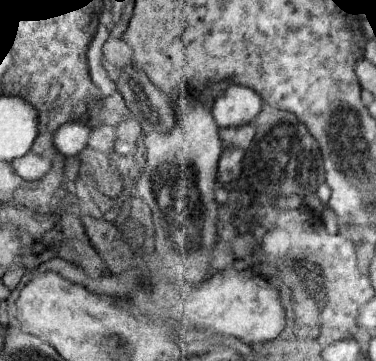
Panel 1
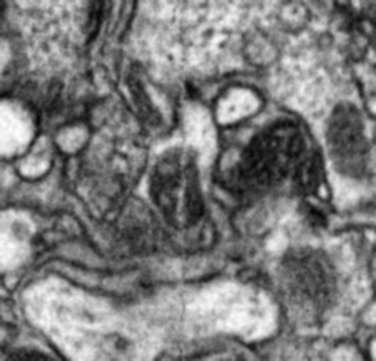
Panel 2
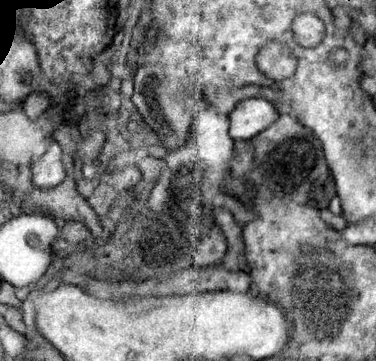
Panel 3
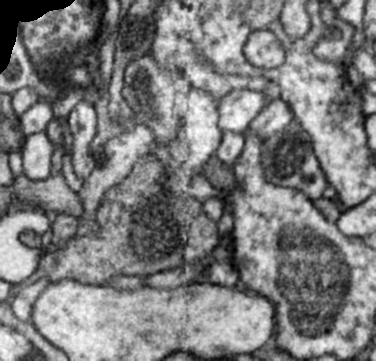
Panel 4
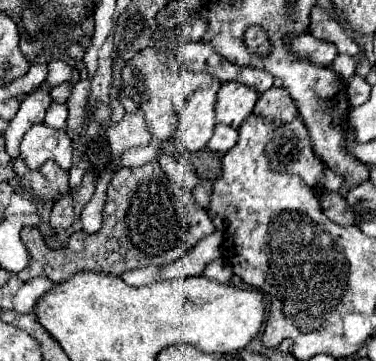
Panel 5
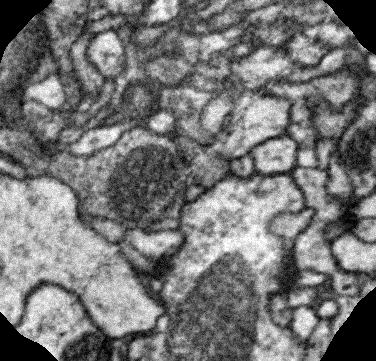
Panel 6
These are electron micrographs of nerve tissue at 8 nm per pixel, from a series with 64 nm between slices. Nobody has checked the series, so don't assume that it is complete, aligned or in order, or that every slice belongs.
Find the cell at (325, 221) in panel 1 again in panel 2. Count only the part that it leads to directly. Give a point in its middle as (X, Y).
(336, 223)

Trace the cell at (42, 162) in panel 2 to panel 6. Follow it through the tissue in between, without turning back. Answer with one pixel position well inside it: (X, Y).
(105, 52)

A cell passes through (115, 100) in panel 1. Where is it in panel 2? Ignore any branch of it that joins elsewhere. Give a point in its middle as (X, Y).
(98, 115)

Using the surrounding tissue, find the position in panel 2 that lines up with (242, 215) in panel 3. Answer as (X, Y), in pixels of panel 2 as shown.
(229, 202)

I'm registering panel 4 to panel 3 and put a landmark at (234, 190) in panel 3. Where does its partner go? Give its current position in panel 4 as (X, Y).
(225, 183)

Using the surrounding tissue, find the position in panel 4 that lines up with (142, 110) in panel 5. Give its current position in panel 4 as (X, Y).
(146, 115)

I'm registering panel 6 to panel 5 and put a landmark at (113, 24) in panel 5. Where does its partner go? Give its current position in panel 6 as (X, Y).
(239, 15)

